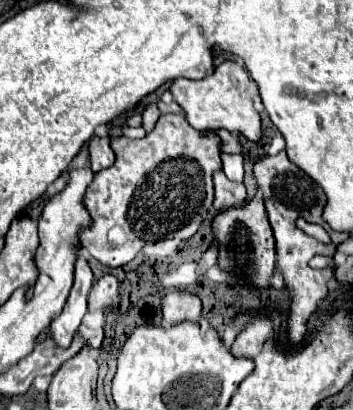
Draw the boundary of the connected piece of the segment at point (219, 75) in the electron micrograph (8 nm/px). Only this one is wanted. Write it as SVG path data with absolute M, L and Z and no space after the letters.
M223 61L217 65L215 73L201 79L201 81L191 81L191 79L175 79L171 93L173 99L183 107L187 123L197 129L227 129L229 133L243 135L247 141L259 143L261 141L261 117L253 107L251 97L247 95L249 89L249 77L243 67L239 67L233 61Z

